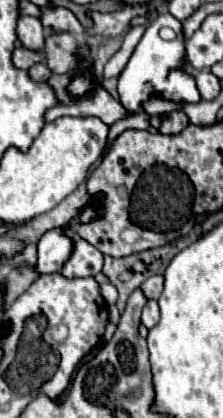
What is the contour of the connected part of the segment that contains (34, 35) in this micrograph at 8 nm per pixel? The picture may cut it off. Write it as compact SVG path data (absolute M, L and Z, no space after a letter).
M21 16L19 22L17 22L17 34L19 34L19 40L25 48L31 48L31 50L41 50L43 48L45 28L43 28L39 18Z

